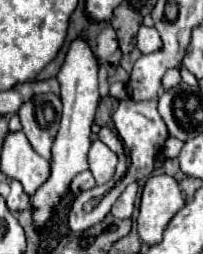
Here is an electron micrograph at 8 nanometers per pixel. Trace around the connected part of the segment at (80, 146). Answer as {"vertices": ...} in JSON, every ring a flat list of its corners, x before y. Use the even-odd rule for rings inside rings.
{"vertices":[[75,38,71,42,67,56,65,56,65,62,57,74,57,80,61,84,63,116,61,116,61,126,57,132,57,138,55,138,53,148,51,148,51,160,53,160,51,176,31,196,31,218,33,218,35,230,43,228,51,220,53,210,63,200,63,196,69,192,69,184,71,184,73,176,87,170,87,152,91,146,91,138,89,138,91,124,93,124,93,116,95,116,95,110,99,104,97,70,99,70,99,64,97,64,97,58,95,58,91,46,83,38]]}

